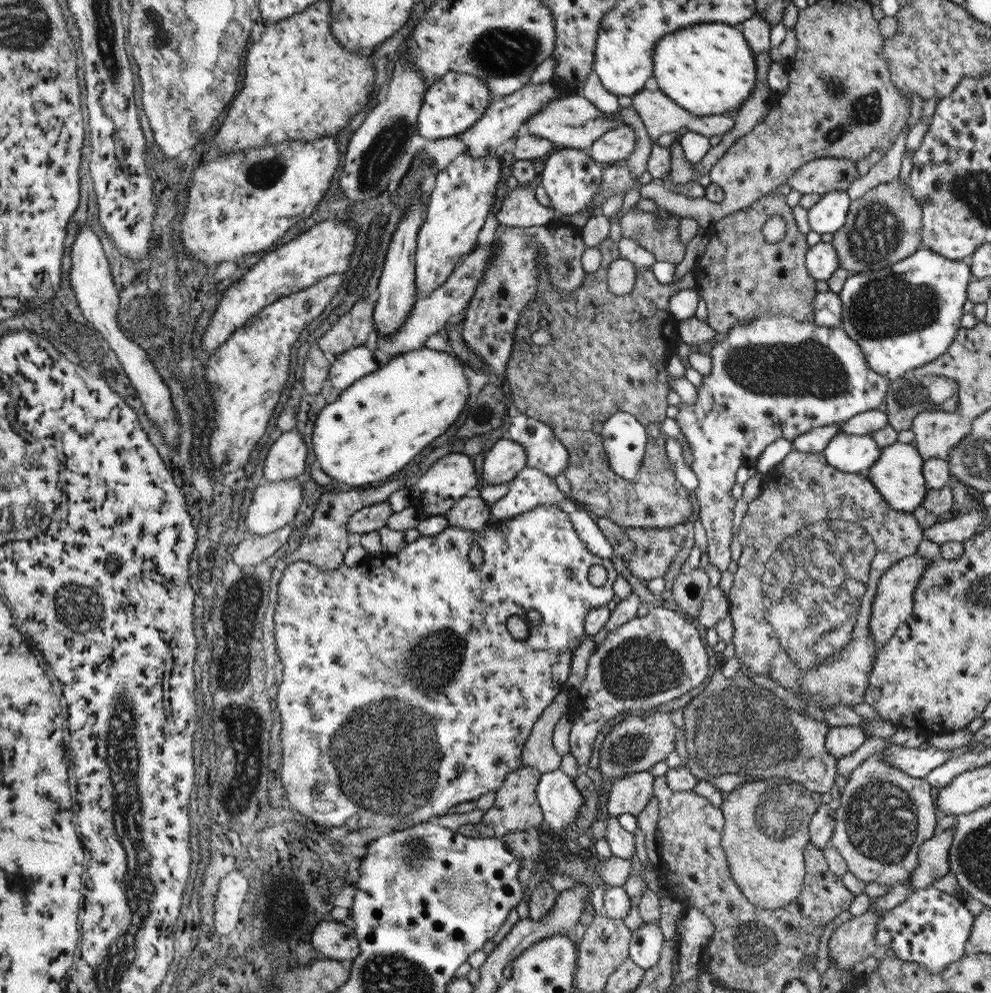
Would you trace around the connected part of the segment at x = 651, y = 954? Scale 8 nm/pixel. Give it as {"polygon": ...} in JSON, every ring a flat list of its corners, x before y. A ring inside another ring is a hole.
{"polygon":[[643,924,639,930,631,932,629,942,629,958,643,968,645,972,649,968,655,968,663,954,663,934,657,924]]}

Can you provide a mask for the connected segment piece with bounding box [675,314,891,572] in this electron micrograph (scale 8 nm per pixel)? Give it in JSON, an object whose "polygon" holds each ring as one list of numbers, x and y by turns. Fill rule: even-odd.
{"polygon":[[763,314,759,320,751,322,751,324,743,324,739,328,733,328,727,336,715,336,713,344,711,344,711,352,707,352,711,356,711,374,703,378,703,386,697,390,697,402,693,406,685,406,681,404,679,408,679,414,675,418,675,424,679,426,681,434,685,434,687,438,687,456,689,456,689,468,695,472,699,484,697,484,697,504,699,504,699,524,703,526,705,530,705,536,707,536,707,556,709,556,709,564,715,566,719,572,727,570,727,564,731,562,731,540,735,534,735,524,733,524,733,518,735,518,735,500,731,498,731,486,735,484,735,478,737,478,737,470,739,466,745,468,749,460,757,460,759,454,765,450,765,446,769,446,771,442,779,440,779,438,787,438,787,440,795,440,797,436,803,436,805,432,811,432,813,428,819,428,819,426,831,426,831,424,845,424,847,420,853,420,855,416,861,416,863,412,871,412,871,410,877,410,877,406,881,402,885,402,887,398,887,392,889,392,889,386,891,382,887,380,887,376,875,372,863,352,863,348,841,328,825,328,825,326,815,326,815,324,807,324,807,322,795,322,787,316,773,316,773,314]]}

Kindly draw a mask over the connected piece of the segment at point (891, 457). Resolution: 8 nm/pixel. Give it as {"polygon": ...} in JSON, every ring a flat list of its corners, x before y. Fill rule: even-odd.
{"polygon":[[893,444,883,448,883,458,875,464,875,468,867,470,867,476,881,492,883,500,897,512,913,514,925,500,927,482,923,478,923,458,919,458,911,444]]}

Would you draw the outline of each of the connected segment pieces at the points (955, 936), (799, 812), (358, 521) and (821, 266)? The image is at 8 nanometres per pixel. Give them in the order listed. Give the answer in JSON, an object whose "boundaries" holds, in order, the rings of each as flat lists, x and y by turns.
{"boundaries":[[[935,888,915,890,901,904,889,910,883,926,879,928,879,944,889,948,901,960,925,966,931,972,941,972,949,964,963,958,965,942,969,940,975,916,965,908,961,898,939,892]],[[779,776,745,780,745,784,733,788,719,806,725,818,721,846,731,878,743,892,743,898,759,910,787,908,787,904,799,896,807,822,815,816,815,802,809,800,809,792,803,788,805,786]],[[379,502,373,506,365,506,357,510,347,524,347,530,353,534,373,534,381,528,385,528,389,516,393,514,389,502]],[[819,242,819,244,809,248,807,258,805,258,805,266,807,266,807,272,817,282,819,280,827,282,831,278,831,274,835,274,841,268,835,248,831,244,825,244,825,242]]]}

